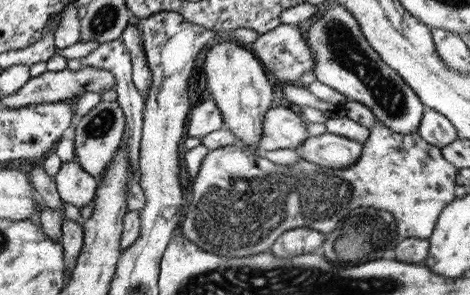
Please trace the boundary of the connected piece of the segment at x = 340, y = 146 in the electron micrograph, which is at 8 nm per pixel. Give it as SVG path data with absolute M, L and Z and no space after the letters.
M326 131L318 136L307 137L295 152L302 160L323 168L344 169L352 165L360 155L362 144Z

